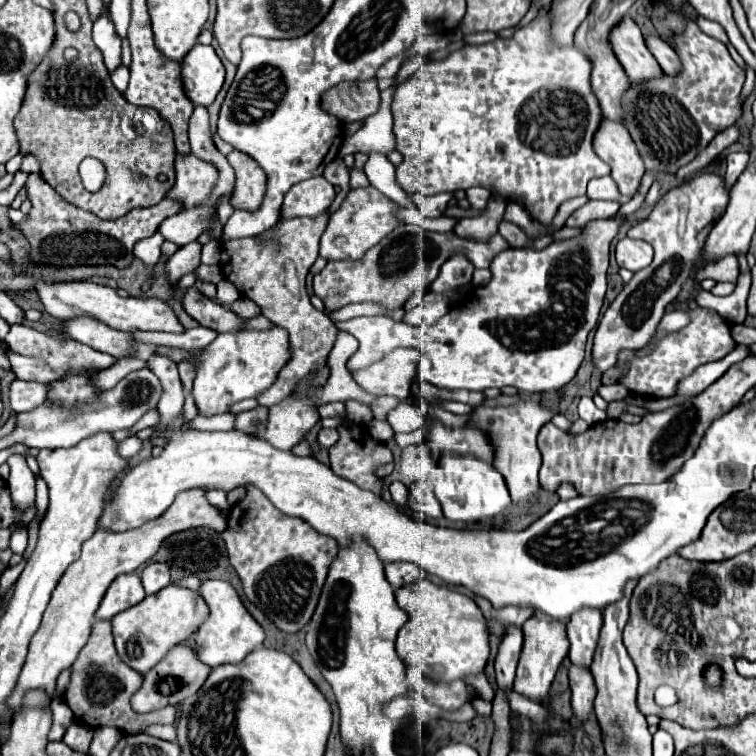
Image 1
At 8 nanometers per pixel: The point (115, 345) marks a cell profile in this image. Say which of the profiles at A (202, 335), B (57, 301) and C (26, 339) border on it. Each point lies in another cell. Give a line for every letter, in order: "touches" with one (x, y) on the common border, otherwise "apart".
A: touches (130, 339)
B: touches (99, 321)
C: touches (95, 349)

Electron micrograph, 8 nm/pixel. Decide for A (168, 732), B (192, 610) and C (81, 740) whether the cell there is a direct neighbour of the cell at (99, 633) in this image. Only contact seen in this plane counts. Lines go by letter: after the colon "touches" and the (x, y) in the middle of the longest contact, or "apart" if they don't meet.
A: touches (159, 723)
B: touches (118, 654)
C: touches (84, 723)

